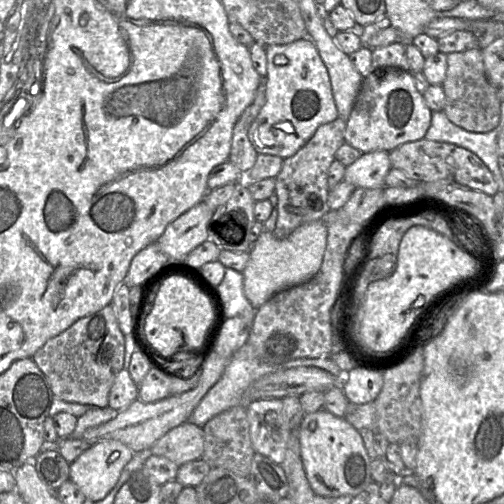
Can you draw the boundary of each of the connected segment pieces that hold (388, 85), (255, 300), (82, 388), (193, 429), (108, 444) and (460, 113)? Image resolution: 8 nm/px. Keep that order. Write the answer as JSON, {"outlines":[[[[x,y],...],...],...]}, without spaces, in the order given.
{"outlines":[[[[379,68],[377,71],[379,74],[371,72],[364,77],[344,132],[344,142],[362,153],[392,151],[404,143],[423,139],[431,124],[432,111],[427,106],[423,95],[417,90],[411,72],[388,70],[388,73],[381,74],[380,72],[385,72],[385,70],[379,70]]],[[[315,220],[296,228],[284,239],[277,239],[273,232],[262,232],[249,251],[248,263],[242,272],[244,294],[252,307],[257,310],[275,294],[301,285],[312,279],[320,270],[327,243],[327,227],[323,220]]],[[[110,304],[49,339],[31,359],[46,376],[54,396],[70,403],[106,408],[113,382],[123,369],[124,357],[125,337]]],[[[187,421],[160,437],[151,446],[148,453],[163,456],[181,466],[184,463],[201,458],[203,451],[202,427]]],[[[101,440],[70,464],[69,479],[85,495],[88,503],[104,499],[116,485],[123,468],[136,455],[117,440]]],[[[480,48],[447,54],[447,71],[442,87],[446,98],[443,111],[453,124],[474,133],[487,133],[499,125],[502,100],[488,80]]]]}

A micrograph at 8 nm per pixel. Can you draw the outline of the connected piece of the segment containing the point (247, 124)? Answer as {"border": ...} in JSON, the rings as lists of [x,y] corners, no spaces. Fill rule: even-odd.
{"border":[[[261,77],[254,102],[238,118],[233,128],[229,161],[246,175],[253,168],[258,153],[250,142],[248,132],[266,101],[266,77]]]}

